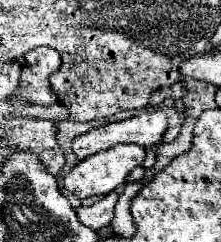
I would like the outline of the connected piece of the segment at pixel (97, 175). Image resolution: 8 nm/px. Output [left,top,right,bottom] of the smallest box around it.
[64,145,146,199]

